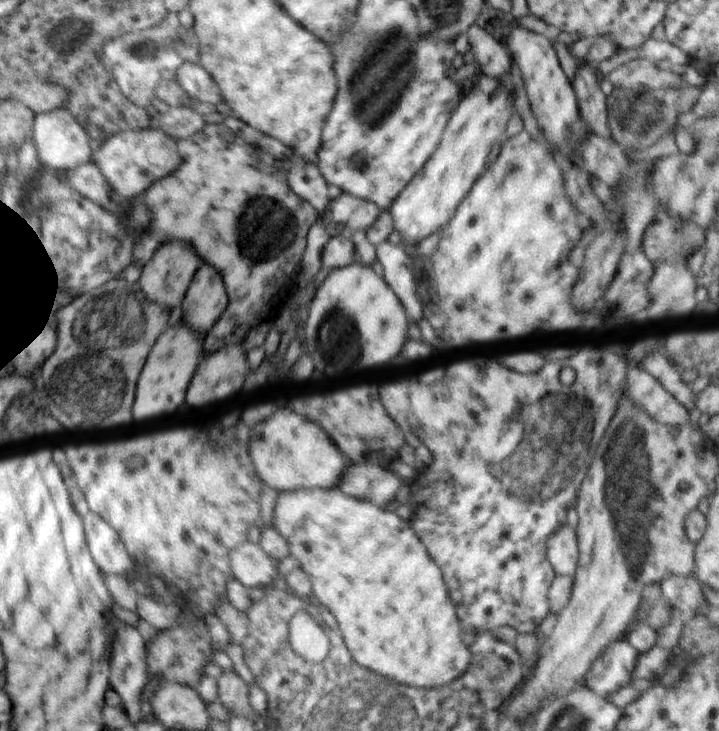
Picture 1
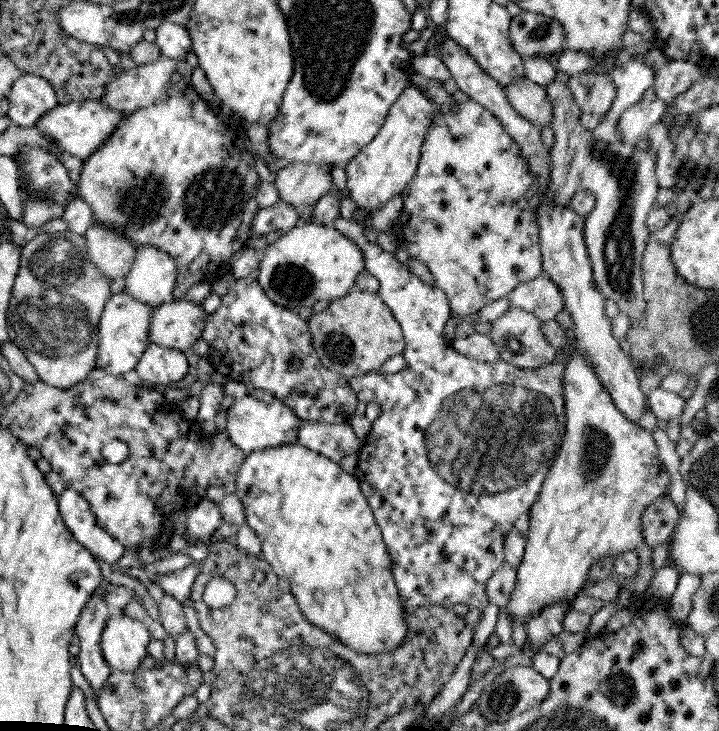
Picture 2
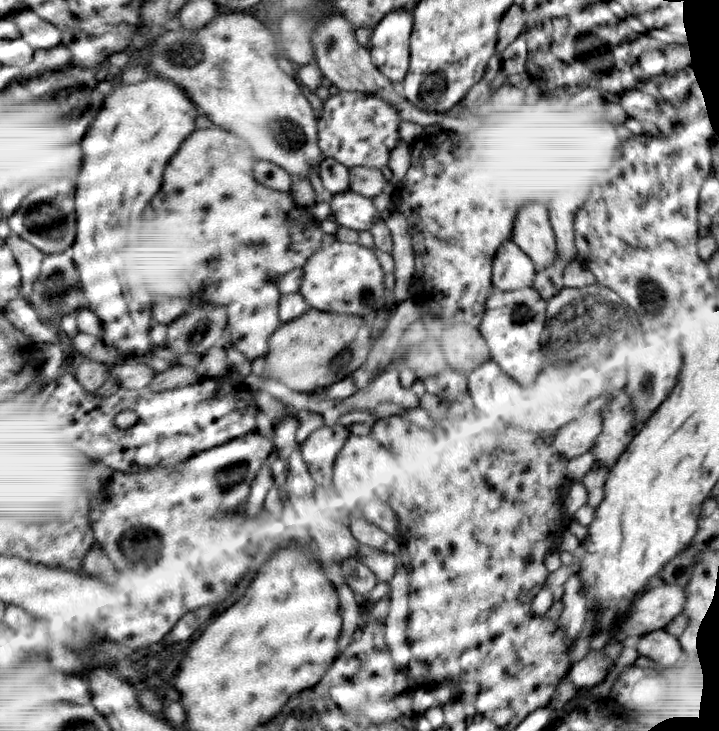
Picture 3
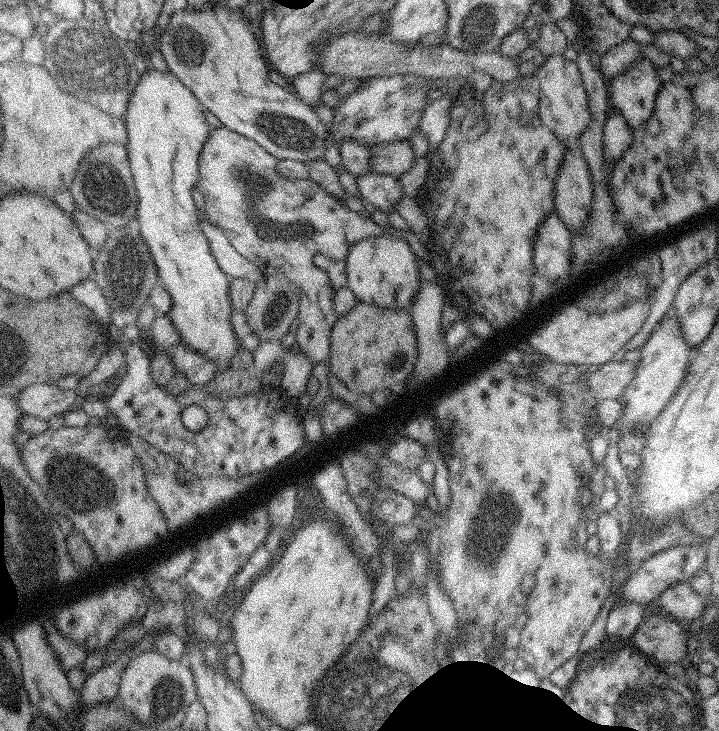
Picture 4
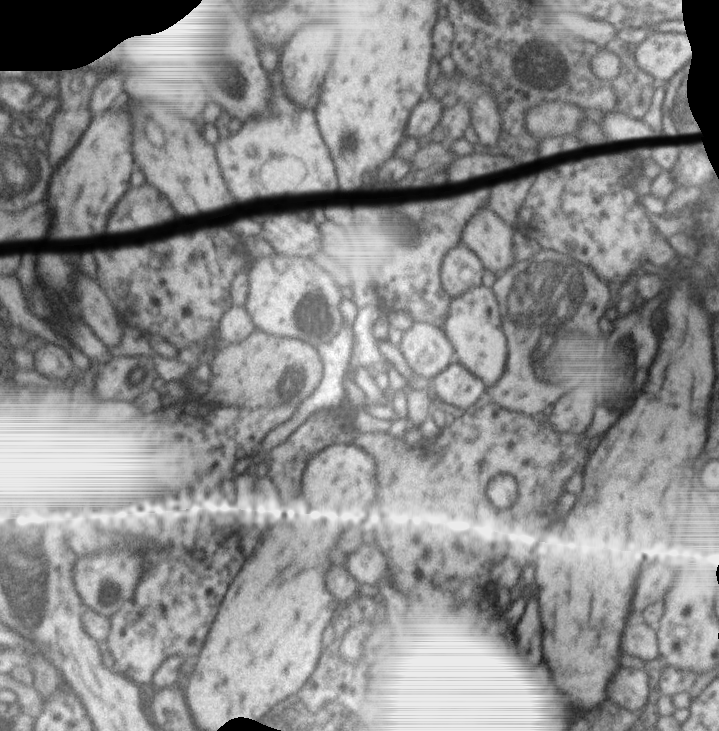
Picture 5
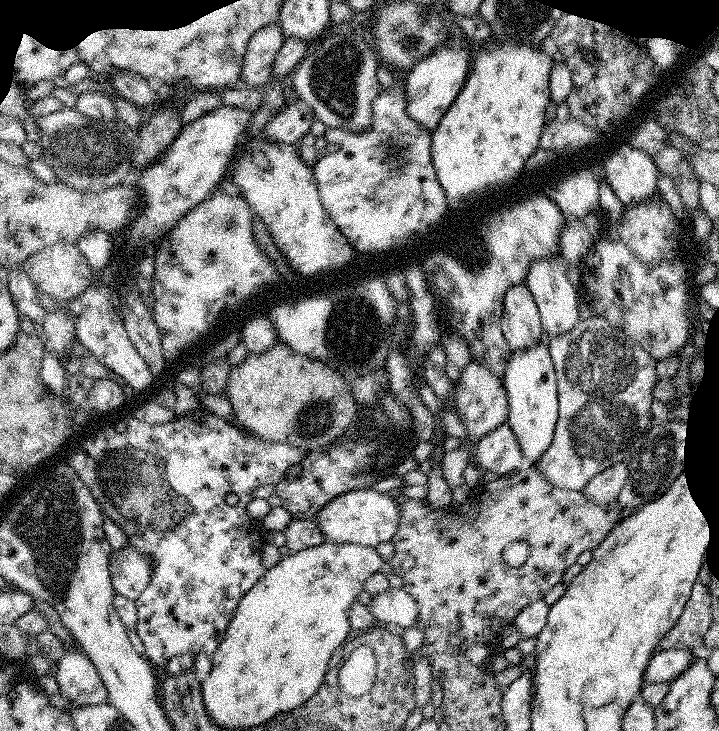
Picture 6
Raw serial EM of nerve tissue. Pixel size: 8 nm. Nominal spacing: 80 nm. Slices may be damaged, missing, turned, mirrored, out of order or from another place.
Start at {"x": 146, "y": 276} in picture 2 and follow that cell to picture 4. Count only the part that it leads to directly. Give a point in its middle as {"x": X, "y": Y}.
{"x": 550, "y": 255}

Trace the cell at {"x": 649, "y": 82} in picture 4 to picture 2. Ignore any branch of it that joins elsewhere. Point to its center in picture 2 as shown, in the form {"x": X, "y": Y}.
{"x": 32, "y": 98}

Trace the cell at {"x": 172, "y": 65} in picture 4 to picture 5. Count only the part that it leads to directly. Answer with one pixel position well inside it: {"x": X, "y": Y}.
{"x": 171, "y": 154}

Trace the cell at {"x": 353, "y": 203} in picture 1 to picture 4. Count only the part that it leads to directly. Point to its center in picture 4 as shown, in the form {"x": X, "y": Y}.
{"x": 393, "y": 159}

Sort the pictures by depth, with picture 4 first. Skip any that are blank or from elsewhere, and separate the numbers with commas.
4, 3, 5, 6, 1, 2

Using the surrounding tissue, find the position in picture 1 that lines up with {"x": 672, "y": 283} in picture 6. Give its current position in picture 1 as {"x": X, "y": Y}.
{"x": 47, "y": 234}

